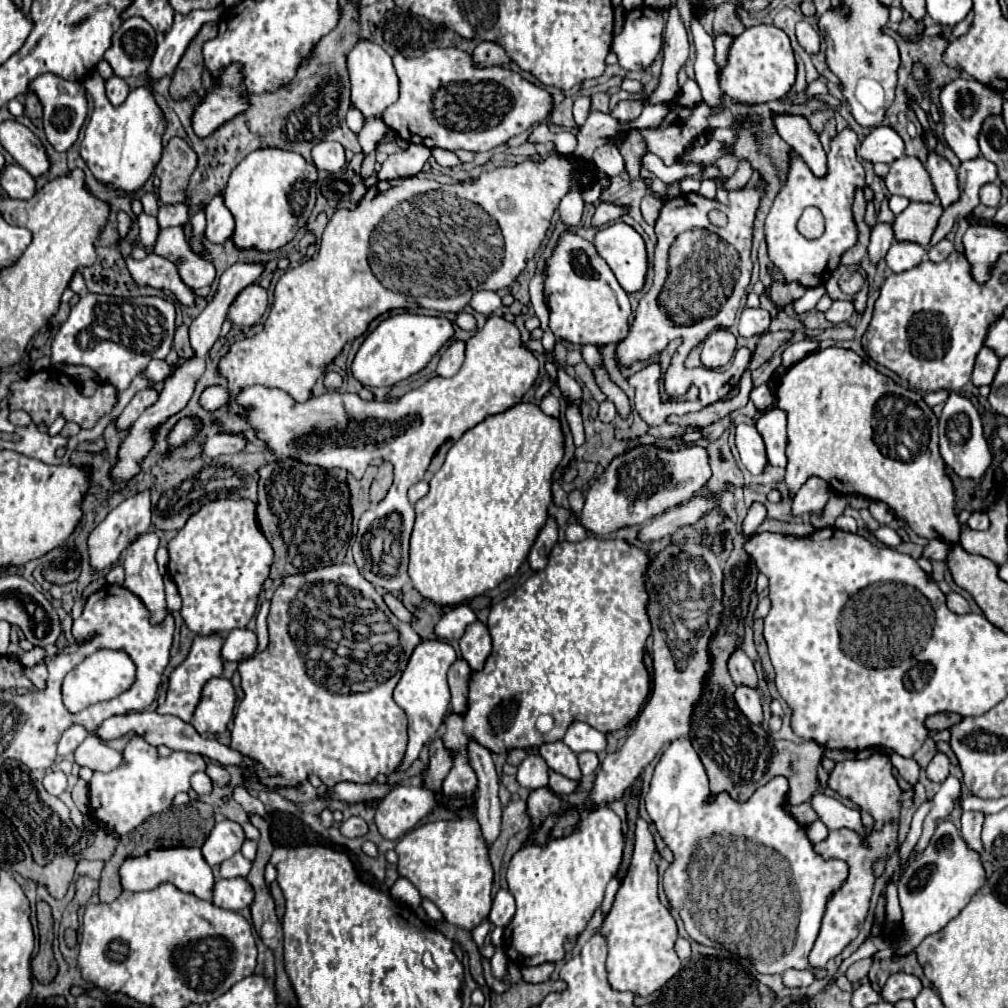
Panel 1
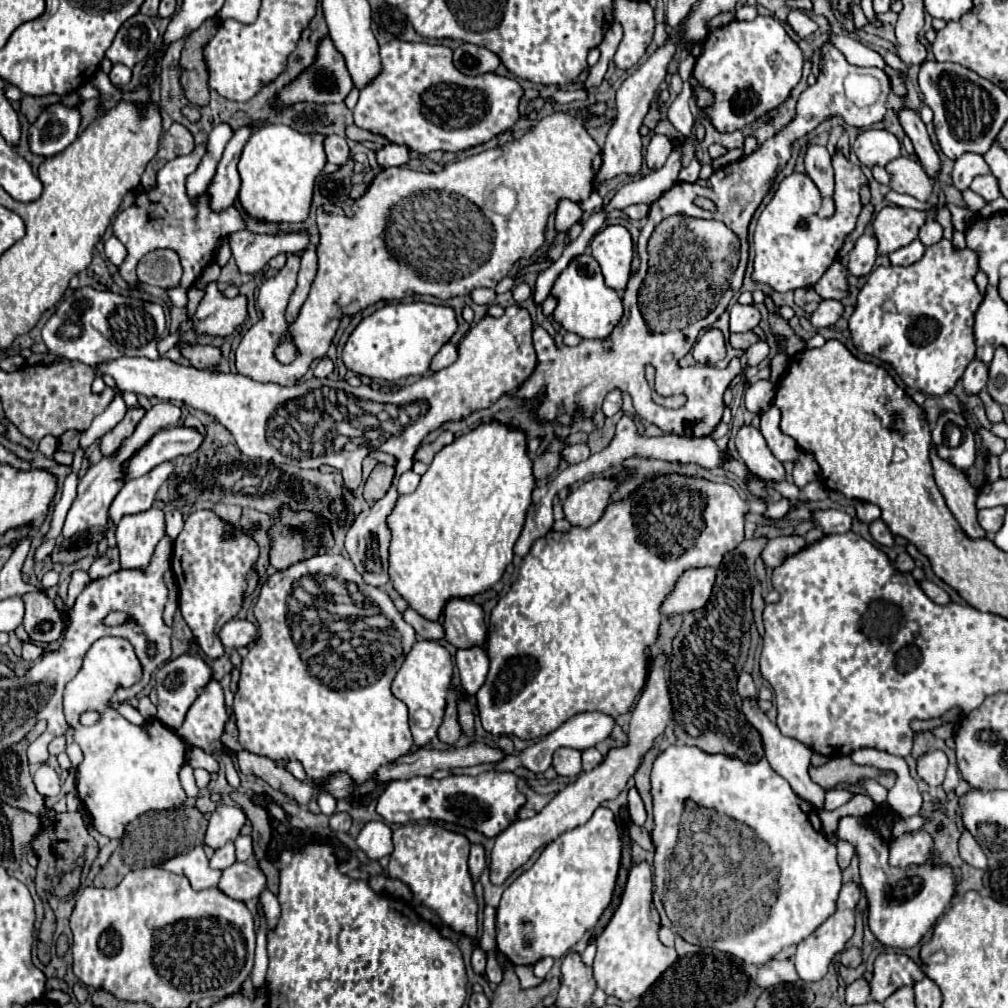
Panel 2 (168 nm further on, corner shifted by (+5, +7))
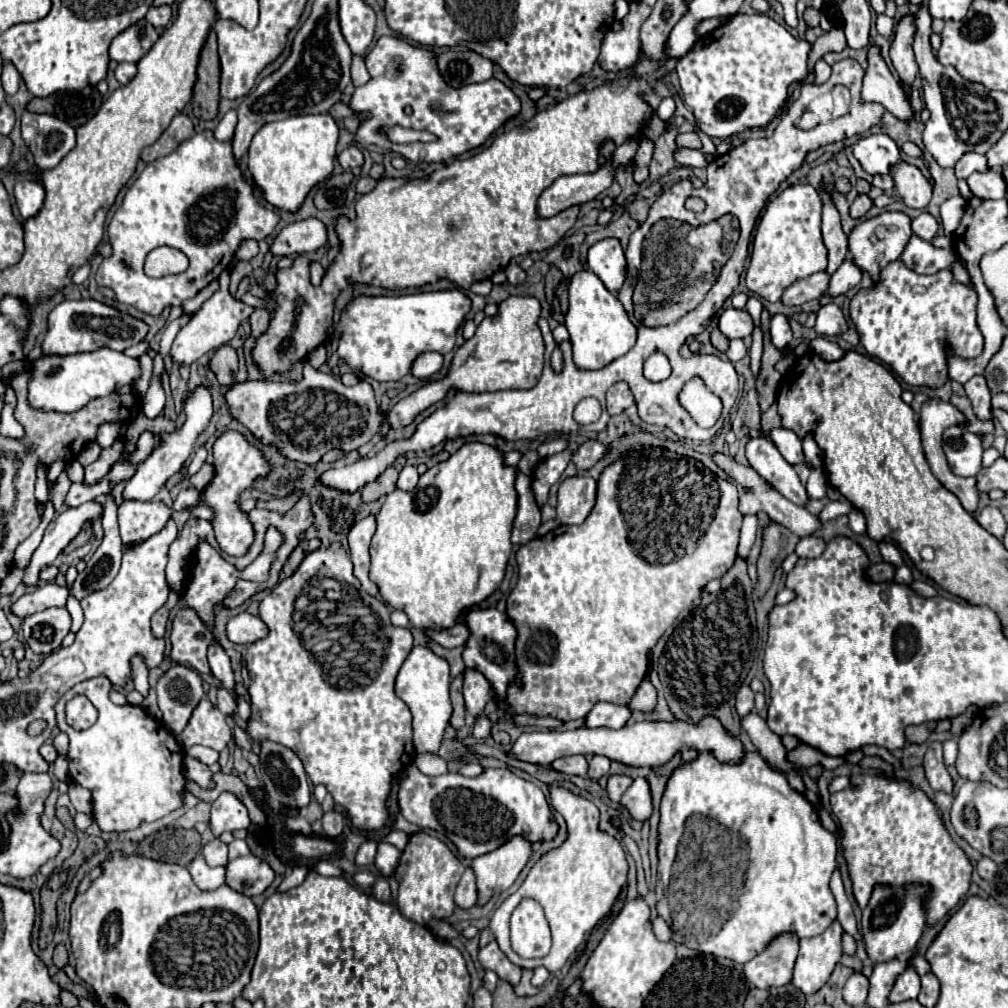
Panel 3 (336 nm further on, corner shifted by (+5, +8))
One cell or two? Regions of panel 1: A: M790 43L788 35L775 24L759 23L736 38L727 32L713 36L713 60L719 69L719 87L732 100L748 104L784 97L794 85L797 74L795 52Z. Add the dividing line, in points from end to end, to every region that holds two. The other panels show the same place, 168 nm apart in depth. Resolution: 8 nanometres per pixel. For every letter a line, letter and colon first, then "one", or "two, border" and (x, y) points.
A: two, border (735, 38), (729, 48), (727, 63), (719, 70)

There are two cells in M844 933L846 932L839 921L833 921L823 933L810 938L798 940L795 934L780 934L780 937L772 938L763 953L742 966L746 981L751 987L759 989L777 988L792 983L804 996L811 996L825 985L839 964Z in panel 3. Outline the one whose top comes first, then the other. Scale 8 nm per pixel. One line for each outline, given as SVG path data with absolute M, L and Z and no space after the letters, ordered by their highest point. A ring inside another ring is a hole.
M833 921L823 933L799 940L792 985L804 996L816 993L830 979L842 958L844 933L839 921Z
M780 934L780 937L772 938L763 953L742 966L746 981L759 989L792 983L798 951L799 940L795 934Z

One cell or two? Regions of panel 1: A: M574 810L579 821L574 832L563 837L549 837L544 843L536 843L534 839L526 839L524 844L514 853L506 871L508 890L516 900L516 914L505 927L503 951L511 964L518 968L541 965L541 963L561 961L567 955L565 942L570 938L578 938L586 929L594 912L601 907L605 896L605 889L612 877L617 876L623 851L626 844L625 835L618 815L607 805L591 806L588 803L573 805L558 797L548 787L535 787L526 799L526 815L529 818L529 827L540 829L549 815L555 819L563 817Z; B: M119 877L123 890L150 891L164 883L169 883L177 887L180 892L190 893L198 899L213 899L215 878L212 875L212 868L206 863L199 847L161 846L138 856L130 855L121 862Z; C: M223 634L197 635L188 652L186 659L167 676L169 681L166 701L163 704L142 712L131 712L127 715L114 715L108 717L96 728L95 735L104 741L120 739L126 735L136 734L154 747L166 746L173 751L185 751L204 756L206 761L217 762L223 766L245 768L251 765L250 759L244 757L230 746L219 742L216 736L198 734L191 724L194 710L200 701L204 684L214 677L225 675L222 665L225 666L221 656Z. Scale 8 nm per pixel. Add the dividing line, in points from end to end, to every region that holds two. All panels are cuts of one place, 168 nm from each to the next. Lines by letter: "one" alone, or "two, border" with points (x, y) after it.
A: one
B: one
C: two, border (153, 709), (162, 714), (177, 716), (190, 723)

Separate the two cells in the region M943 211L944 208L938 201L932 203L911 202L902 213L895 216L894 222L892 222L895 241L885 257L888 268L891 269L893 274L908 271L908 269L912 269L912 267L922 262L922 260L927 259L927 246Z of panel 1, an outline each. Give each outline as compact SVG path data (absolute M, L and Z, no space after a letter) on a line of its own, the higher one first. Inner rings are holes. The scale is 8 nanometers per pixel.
M938 201L909 203L892 222L895 240L913 241L927 248L943 211L944 208Z
M897 240L892 243L885 257L888 268L891 269L893 274L908 271L925 259L927 259L927 248L913 241Z

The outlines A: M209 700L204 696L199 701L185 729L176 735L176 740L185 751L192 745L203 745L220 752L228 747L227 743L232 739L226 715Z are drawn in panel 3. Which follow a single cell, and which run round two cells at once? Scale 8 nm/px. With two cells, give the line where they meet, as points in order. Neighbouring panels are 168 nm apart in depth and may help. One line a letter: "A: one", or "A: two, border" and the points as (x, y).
A: one

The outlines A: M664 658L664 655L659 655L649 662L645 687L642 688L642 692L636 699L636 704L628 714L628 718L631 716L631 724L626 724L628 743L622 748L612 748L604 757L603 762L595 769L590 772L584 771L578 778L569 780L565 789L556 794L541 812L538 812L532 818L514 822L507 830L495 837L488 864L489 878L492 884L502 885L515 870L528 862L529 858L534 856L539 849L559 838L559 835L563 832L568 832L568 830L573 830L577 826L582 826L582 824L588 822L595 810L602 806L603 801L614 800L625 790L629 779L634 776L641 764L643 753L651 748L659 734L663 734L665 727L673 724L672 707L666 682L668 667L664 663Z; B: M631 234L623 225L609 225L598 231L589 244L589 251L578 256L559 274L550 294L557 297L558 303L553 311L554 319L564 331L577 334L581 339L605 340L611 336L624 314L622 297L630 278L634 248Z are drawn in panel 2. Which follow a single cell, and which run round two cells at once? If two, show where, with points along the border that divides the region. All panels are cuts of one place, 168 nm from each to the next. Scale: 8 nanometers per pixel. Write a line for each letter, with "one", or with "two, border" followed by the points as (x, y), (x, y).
A: one
B: two, border (589, 251), (599, 266), (604, 283), (620, 296)

